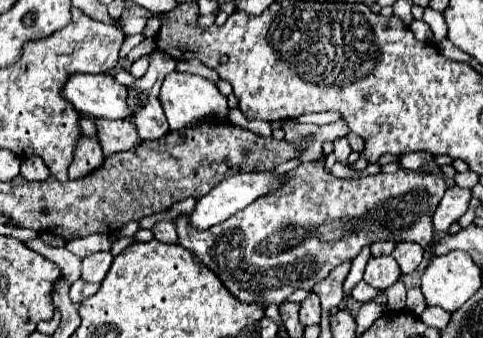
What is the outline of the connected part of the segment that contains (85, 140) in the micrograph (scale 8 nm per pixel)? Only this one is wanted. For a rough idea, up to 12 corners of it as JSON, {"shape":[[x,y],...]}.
{"shape":[[94,136],[78,138],[70,178],[82,178],[104,162]]}

